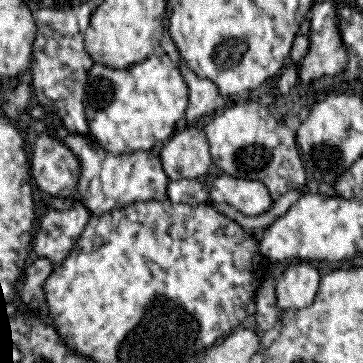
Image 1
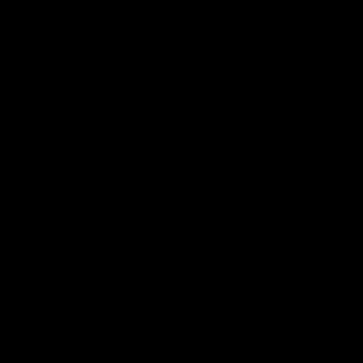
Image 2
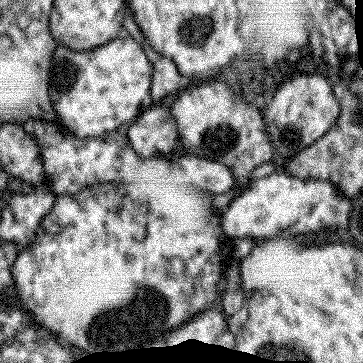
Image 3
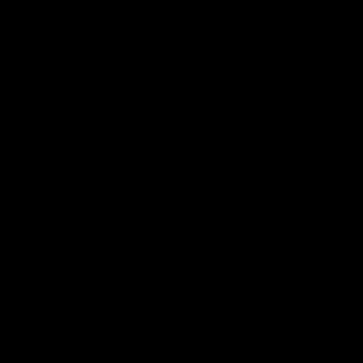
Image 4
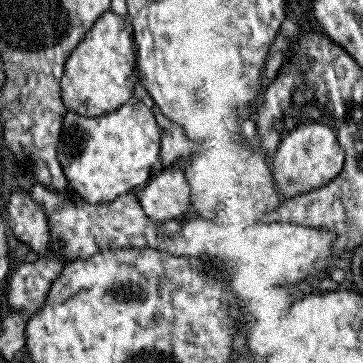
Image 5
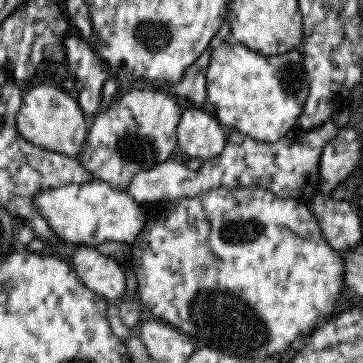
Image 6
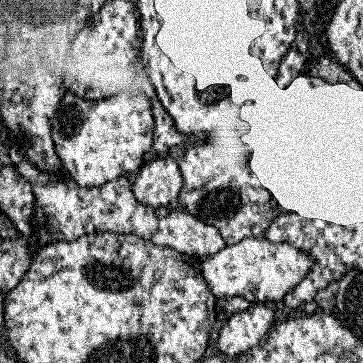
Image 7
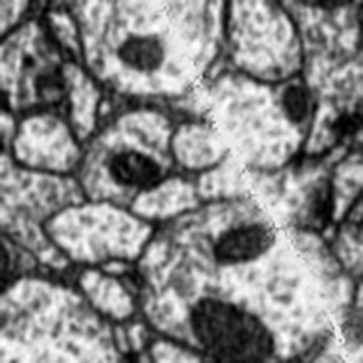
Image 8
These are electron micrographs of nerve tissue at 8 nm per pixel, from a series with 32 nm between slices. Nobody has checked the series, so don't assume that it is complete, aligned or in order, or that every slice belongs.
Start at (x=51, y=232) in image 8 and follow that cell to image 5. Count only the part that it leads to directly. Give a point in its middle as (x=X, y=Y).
(x=271, y=255)

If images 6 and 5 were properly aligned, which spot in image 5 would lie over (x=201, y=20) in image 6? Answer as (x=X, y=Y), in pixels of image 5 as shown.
(x=163, y=81)

